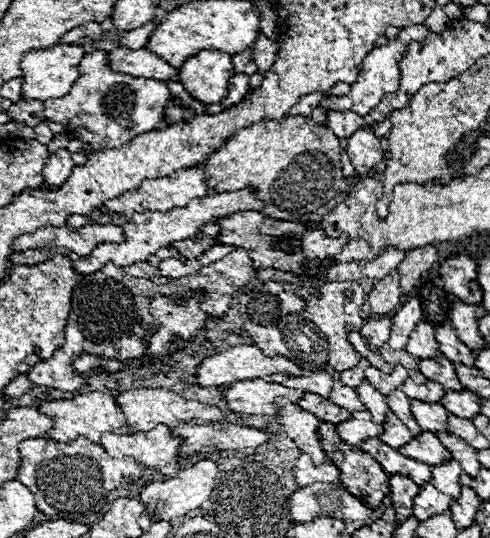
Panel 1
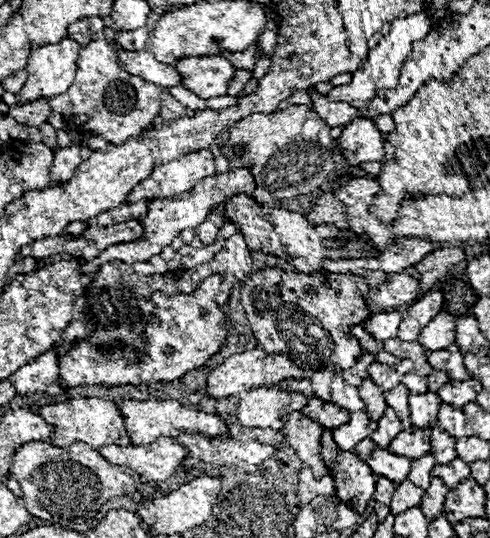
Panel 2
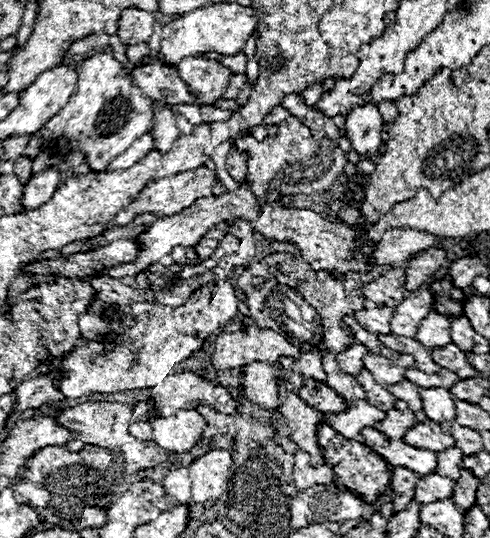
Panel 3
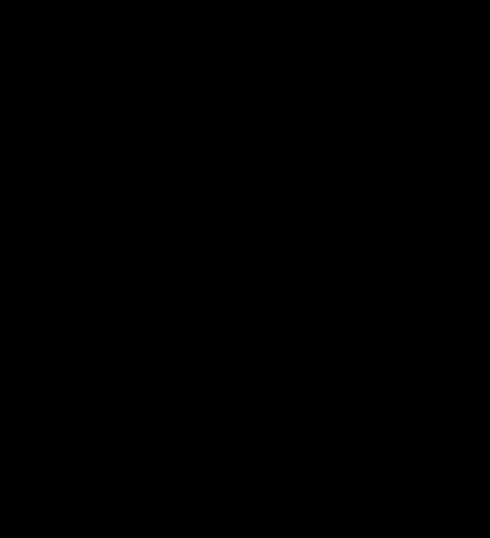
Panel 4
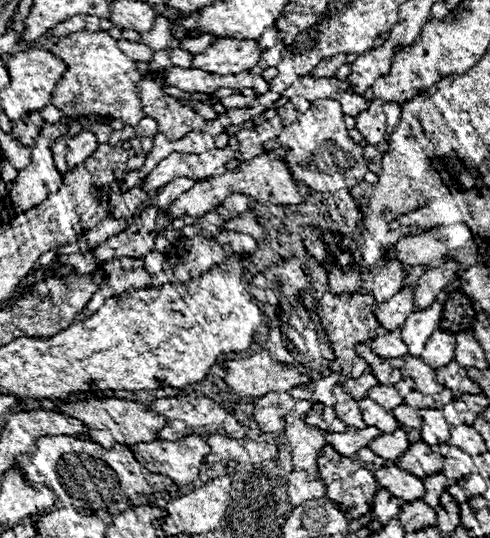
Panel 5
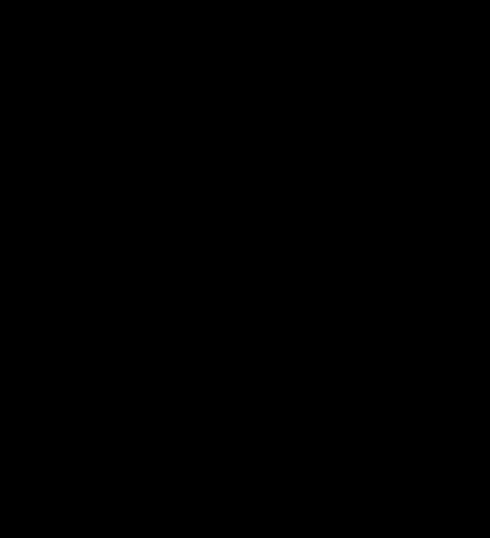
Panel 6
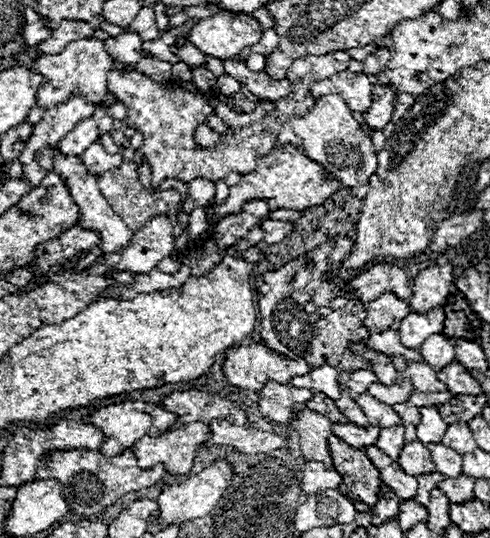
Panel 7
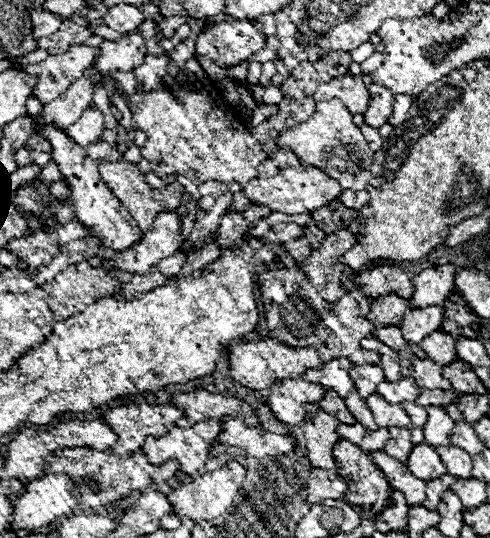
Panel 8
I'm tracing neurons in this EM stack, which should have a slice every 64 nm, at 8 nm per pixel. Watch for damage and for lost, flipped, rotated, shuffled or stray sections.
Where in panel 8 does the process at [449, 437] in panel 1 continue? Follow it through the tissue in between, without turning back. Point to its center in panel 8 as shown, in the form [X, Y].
[457, 462]

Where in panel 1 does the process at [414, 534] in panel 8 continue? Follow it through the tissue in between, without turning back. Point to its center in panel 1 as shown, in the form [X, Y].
[431, 502]

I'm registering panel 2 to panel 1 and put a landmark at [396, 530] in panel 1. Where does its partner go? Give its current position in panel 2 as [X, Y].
[377, 529]

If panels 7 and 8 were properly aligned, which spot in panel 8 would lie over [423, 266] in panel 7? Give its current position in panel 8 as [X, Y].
[422, 265]

